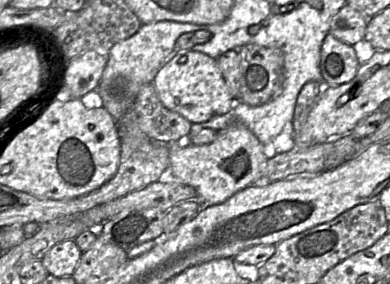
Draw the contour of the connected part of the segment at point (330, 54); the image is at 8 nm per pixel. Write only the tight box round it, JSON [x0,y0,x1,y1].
[320,33,360,86]

